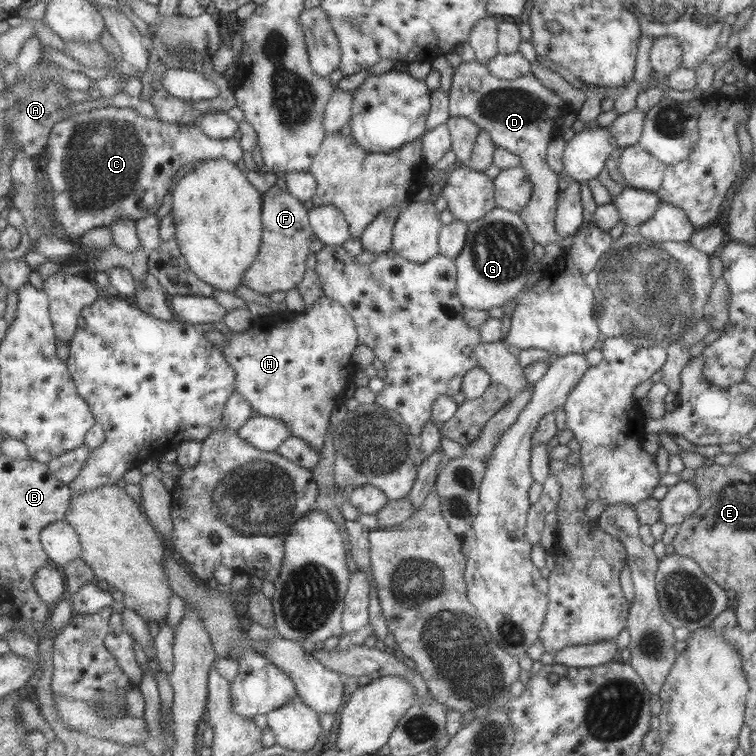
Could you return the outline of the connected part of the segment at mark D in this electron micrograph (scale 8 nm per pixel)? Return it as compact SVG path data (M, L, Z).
M476 60L463 61L455 68L448 96L450 116L467 118L481 131L489 134L495 147L503 148L521 158L519 166L530 178L531 197L519 216L526 223L534 242L542 247L549 242L560 242L561 238L554 227L559 174L552 172L545 160L548 158L546 148L554 136L556 120L570 111L569 104L543 86L541 80L531 73L501 80L491 76L484 65Z

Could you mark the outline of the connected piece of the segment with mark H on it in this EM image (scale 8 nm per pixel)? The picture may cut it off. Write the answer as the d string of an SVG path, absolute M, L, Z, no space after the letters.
M324 296L306 312L272 313L261 318L249 330L225 335L228 343L223 348L224 355L237 371L235 392L242 394L259 415L290 424L295 436L321 450L327 440L327 428L330 428L333 412L347 398L347 390L352 386L357 371L353 352L361 342L352 314L338 300Z

